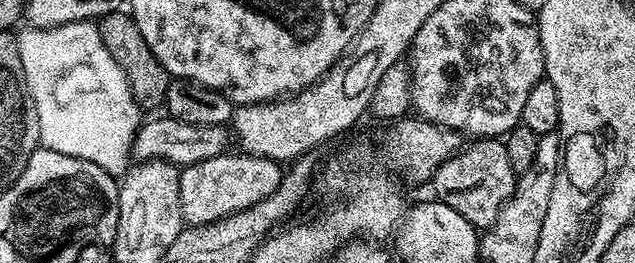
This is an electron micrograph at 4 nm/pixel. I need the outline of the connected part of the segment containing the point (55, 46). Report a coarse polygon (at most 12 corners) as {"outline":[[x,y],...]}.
{"outline":[[95,23],[17,48],[40,144],[123,177],[142,109]]}

